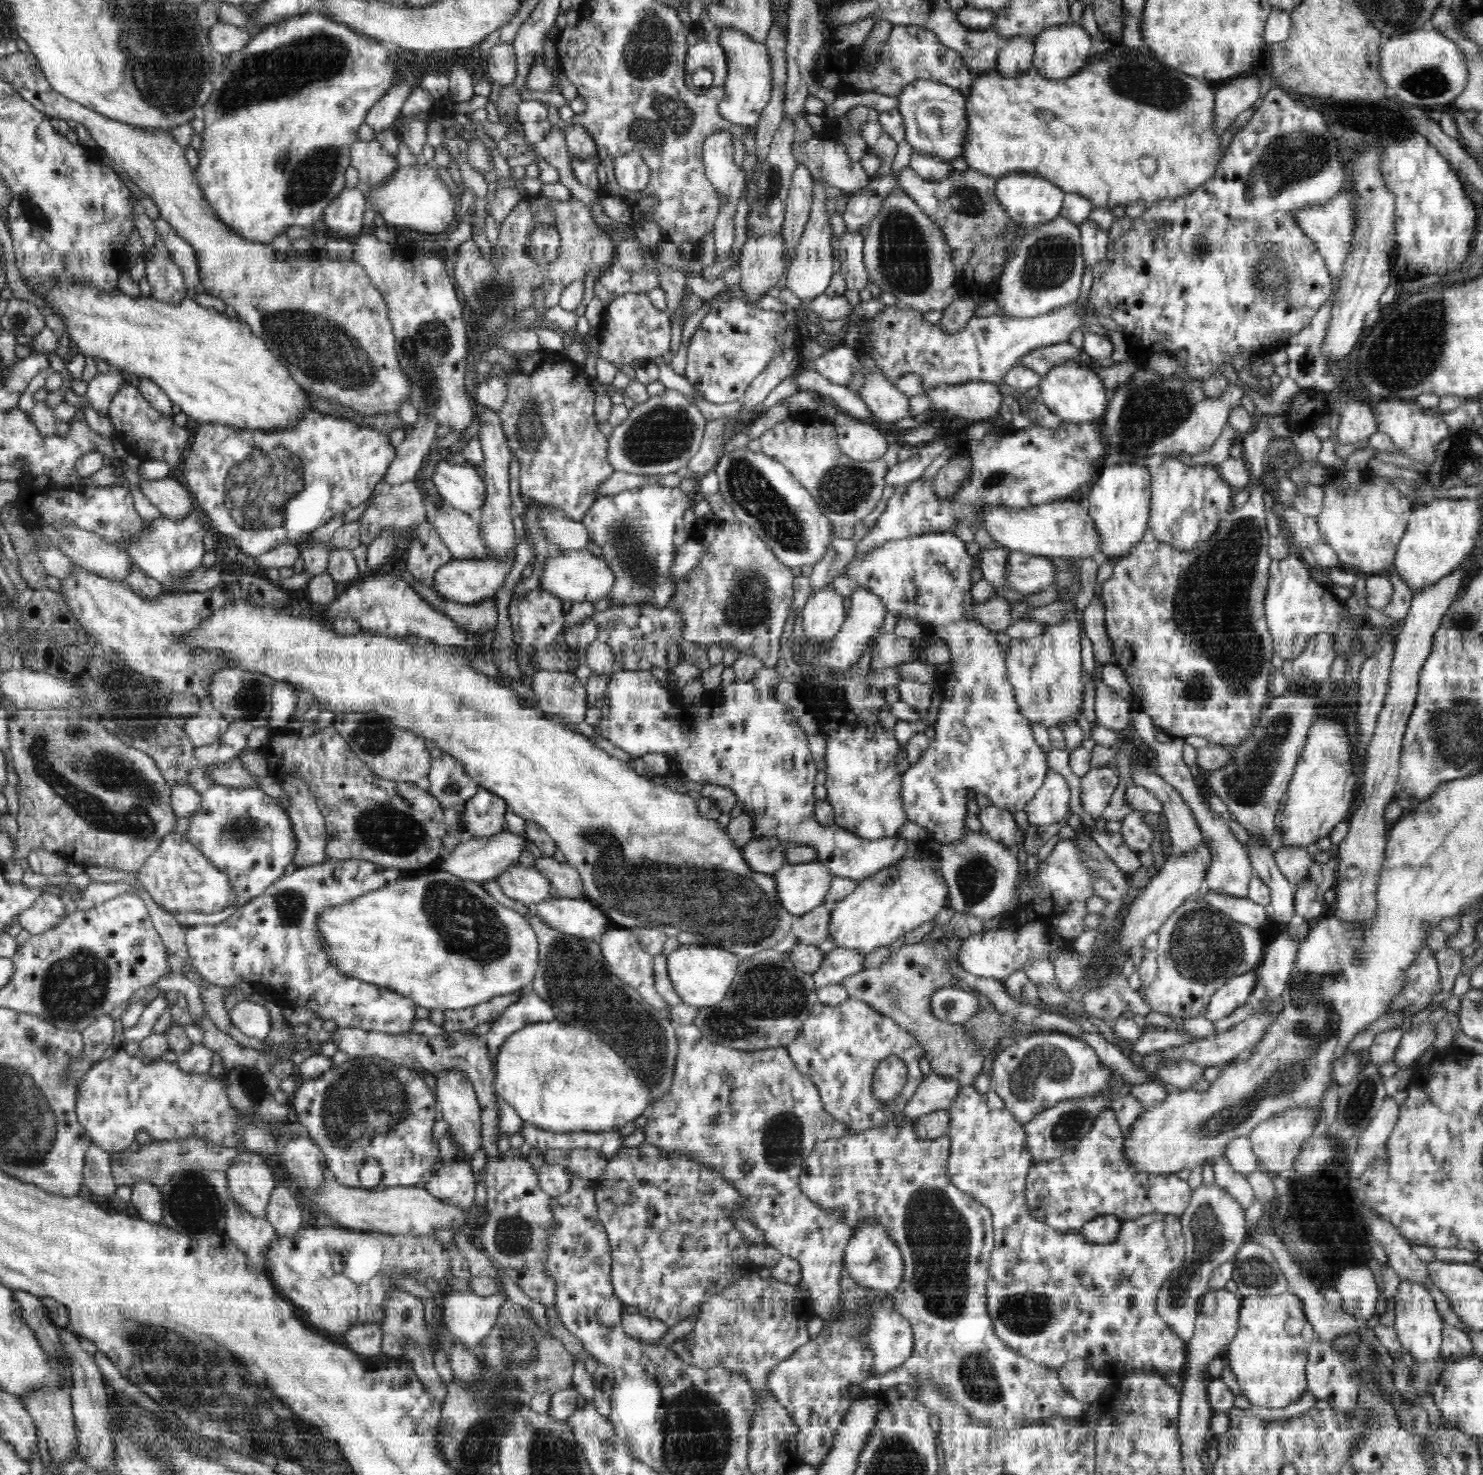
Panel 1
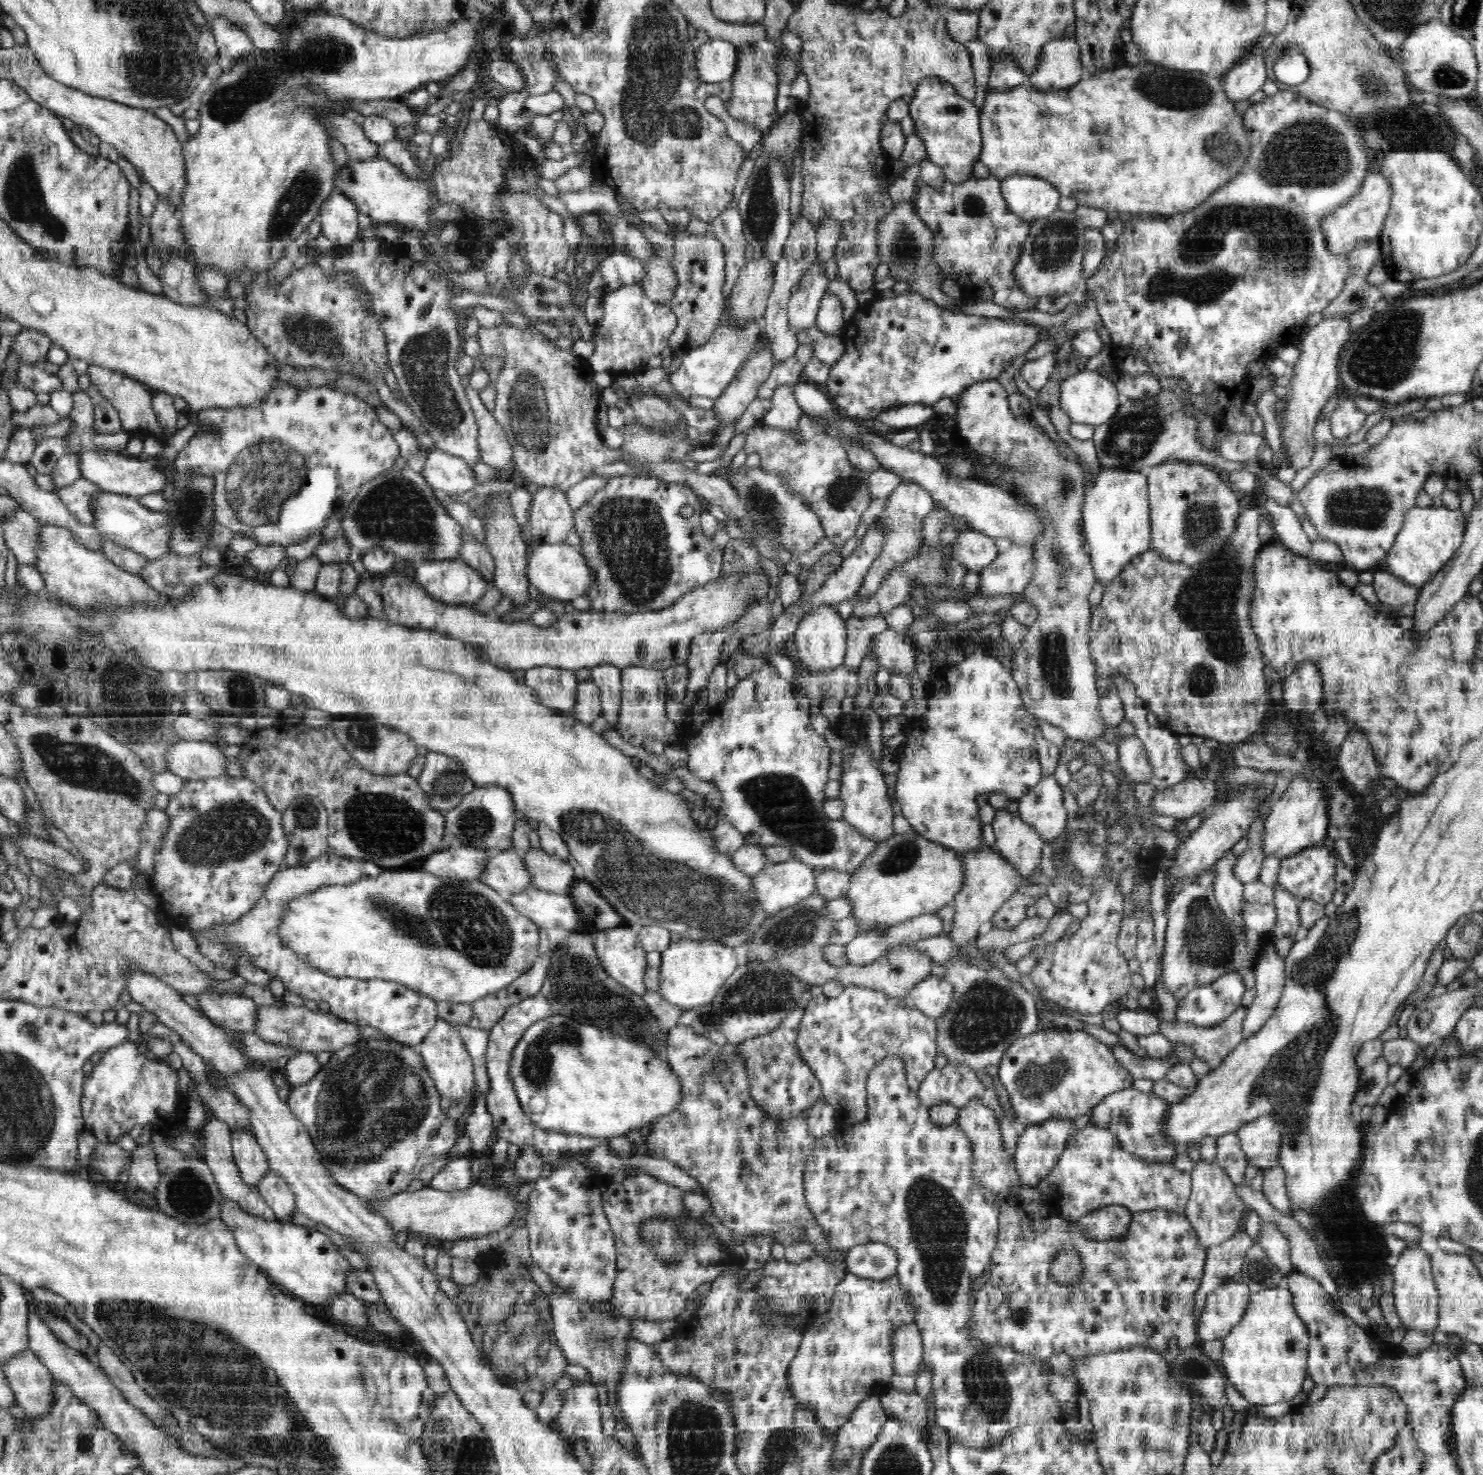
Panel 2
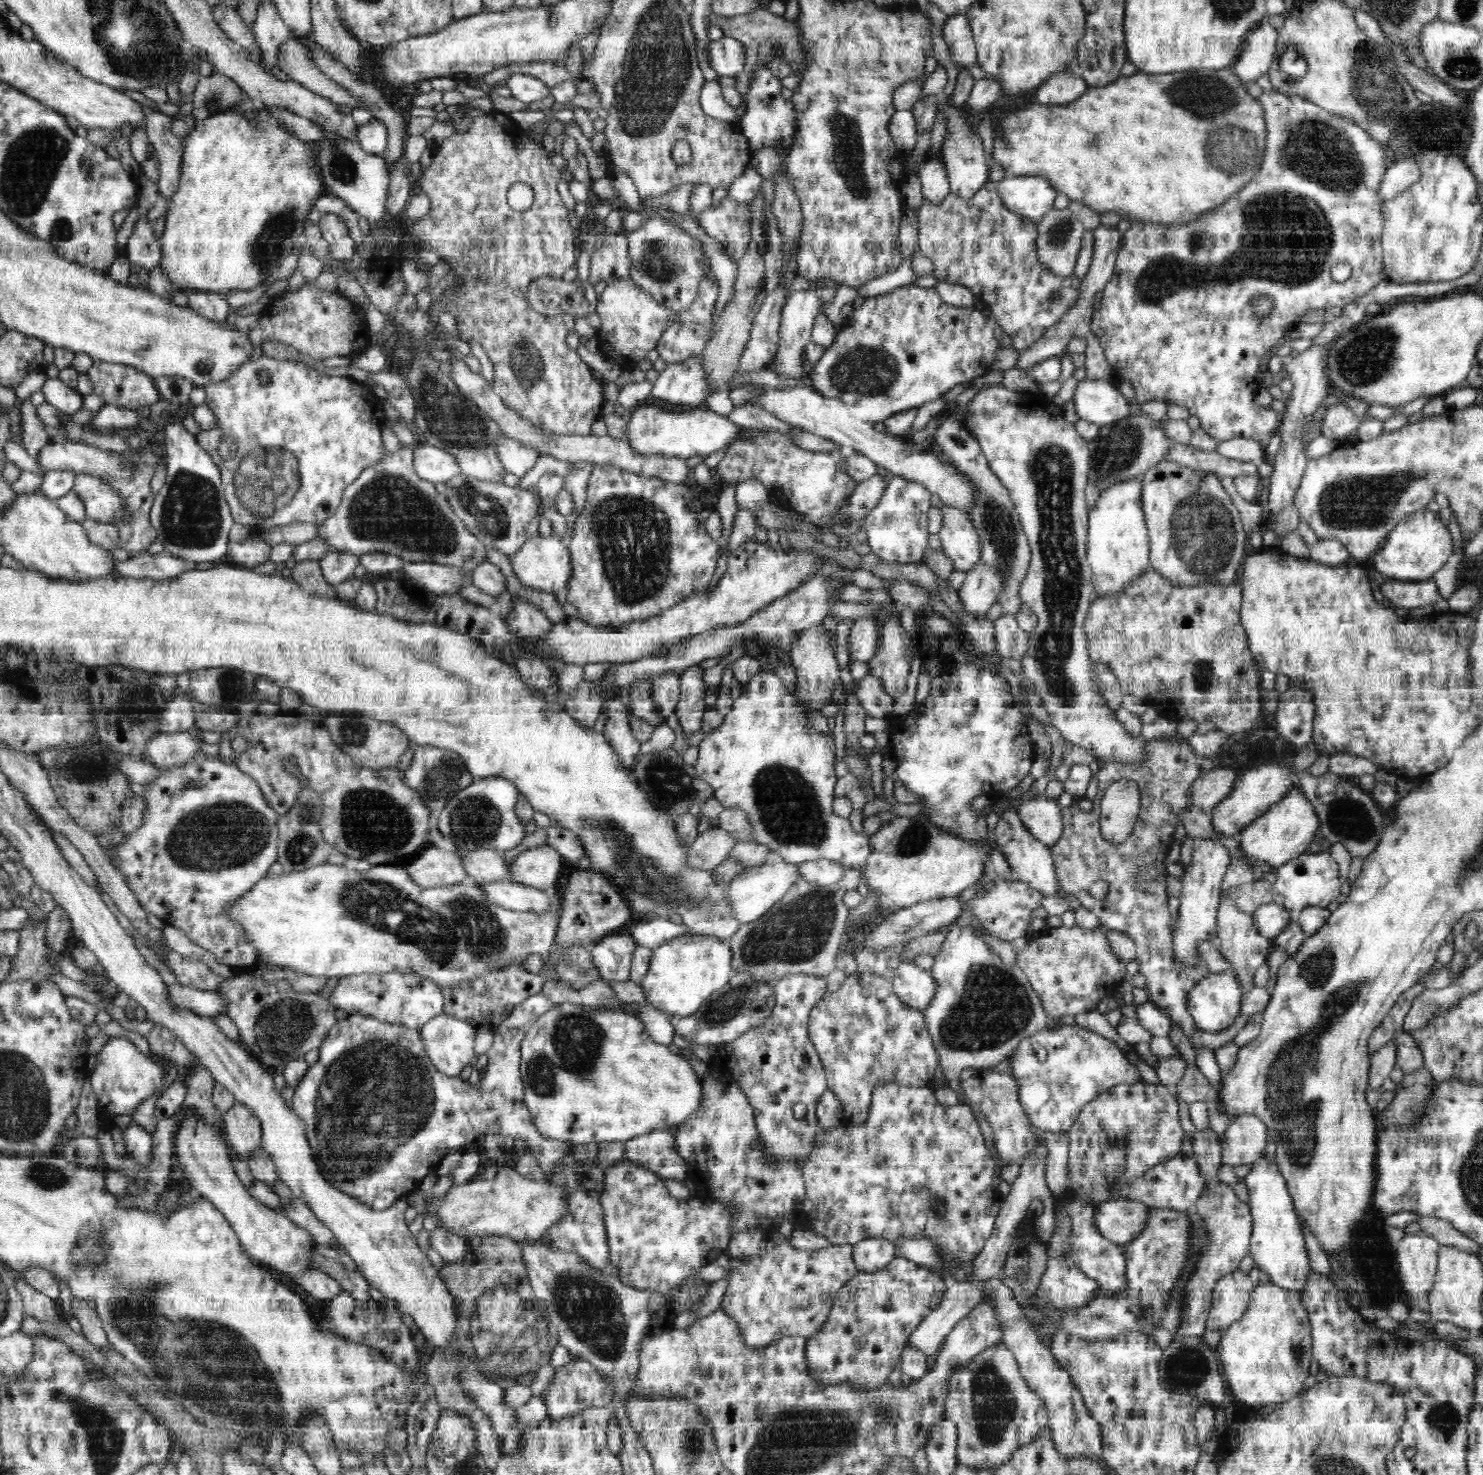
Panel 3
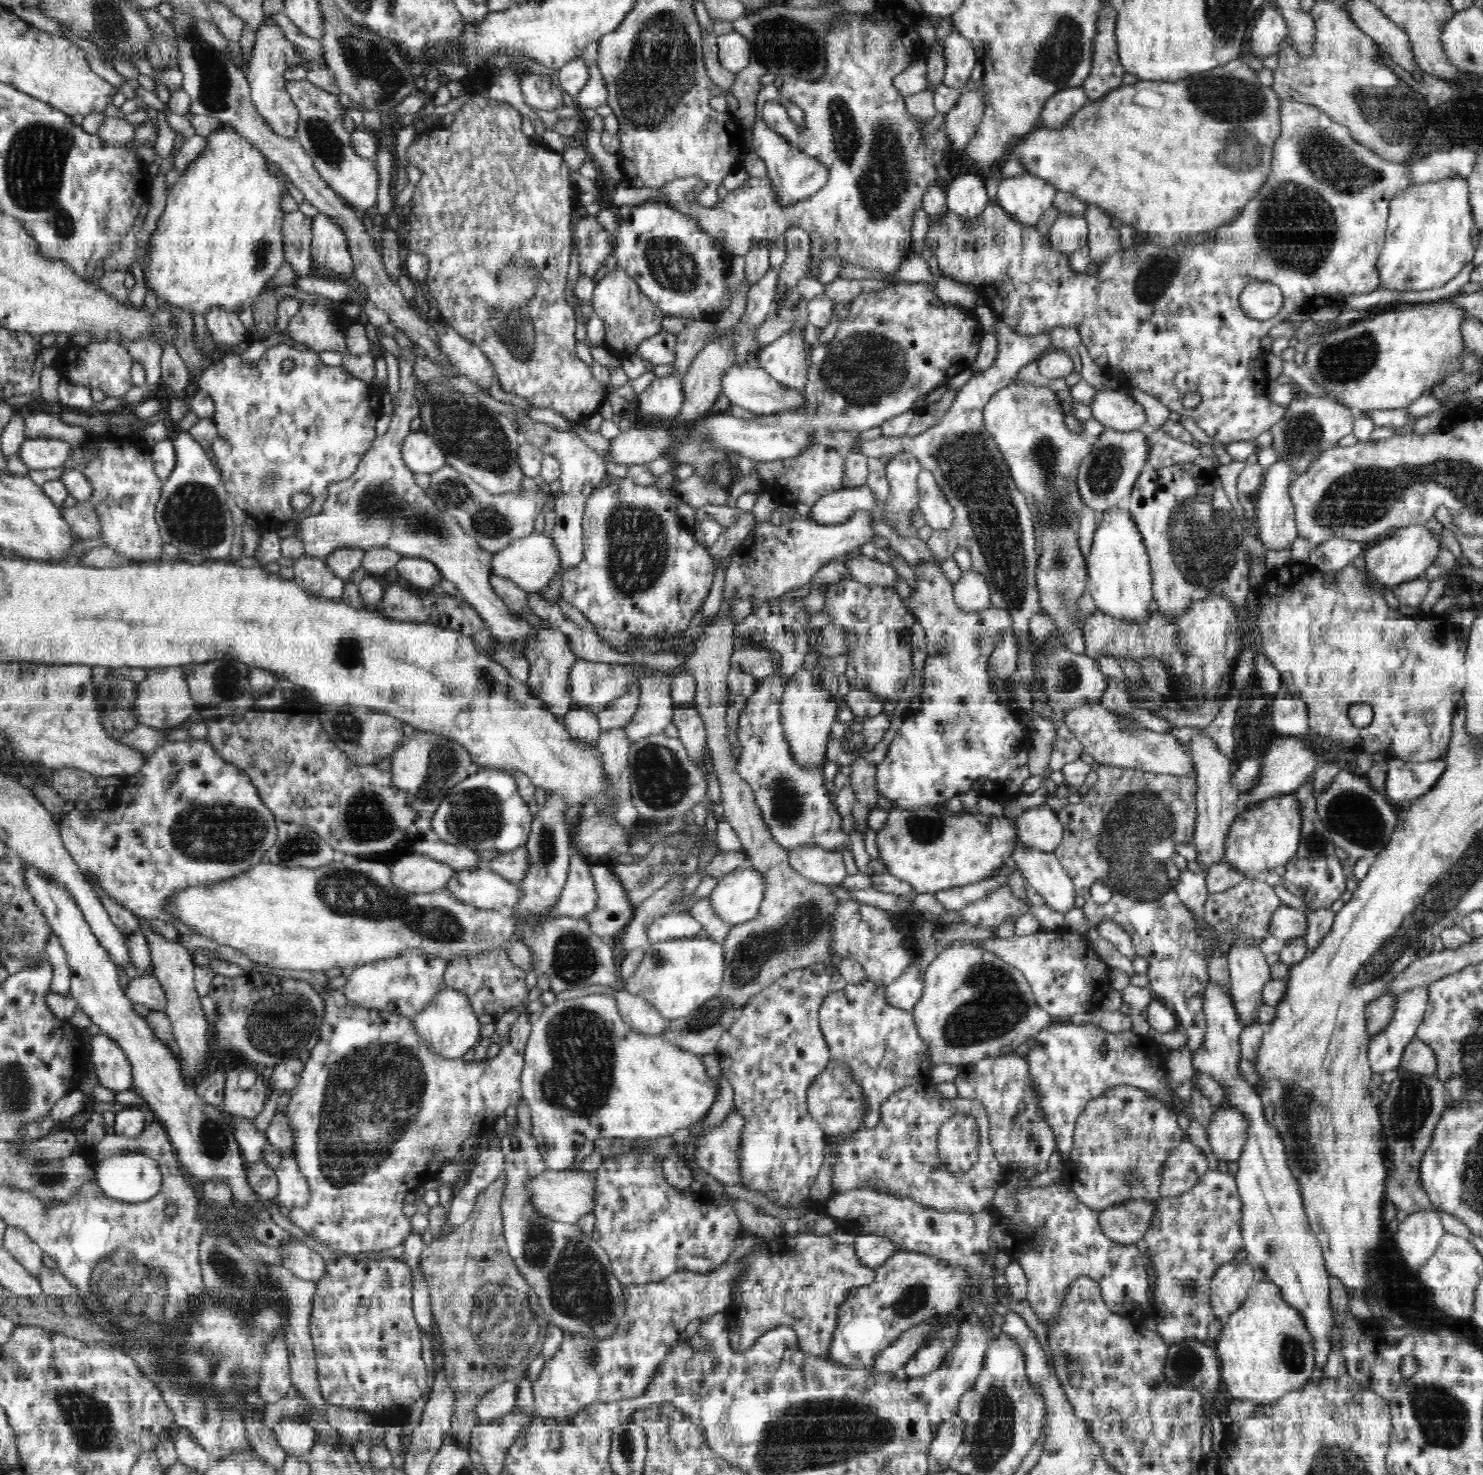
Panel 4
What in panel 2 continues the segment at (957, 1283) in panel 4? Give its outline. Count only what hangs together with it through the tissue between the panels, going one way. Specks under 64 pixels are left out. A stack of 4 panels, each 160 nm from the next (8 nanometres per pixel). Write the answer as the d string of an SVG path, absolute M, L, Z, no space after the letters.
M851 1273L844 1276L827 1311L816 1320L811 1320L803 1331L801 1346L787 1374L795 1402L814 1411L816 1422L825 1434L832 1434L848 1421L858 1404L870 1397L881 1398L890 1390L888 1381L894 1374L891 1336L901 1324L913 1323L914 1317L911 1296L900 1287L898 1274L884 1281L867 1280Z

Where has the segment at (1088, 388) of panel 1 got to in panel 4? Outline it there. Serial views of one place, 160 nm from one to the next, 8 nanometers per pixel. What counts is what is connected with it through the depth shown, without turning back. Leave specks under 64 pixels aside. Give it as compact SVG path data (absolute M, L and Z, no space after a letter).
M1118 387L1097 391L1090 408L1093 418L1106 429L1133 431L1145 428L1144 408Z

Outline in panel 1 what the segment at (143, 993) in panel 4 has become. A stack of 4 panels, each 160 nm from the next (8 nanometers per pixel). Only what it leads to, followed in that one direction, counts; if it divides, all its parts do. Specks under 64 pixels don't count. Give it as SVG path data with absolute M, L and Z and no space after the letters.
M241 1001L229 1011L232 1024L236 1025L246 1036L264 1040L272 1030L272 1018L267 1006Z

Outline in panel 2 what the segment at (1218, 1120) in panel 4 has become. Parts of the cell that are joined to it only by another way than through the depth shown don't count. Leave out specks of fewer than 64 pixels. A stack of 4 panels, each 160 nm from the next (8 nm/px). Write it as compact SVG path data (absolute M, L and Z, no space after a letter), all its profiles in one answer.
M1265 1114L1244 1124L1236 1134L1249 1164L1262 1169L1279 1166L1281 1128L1274 1117Z

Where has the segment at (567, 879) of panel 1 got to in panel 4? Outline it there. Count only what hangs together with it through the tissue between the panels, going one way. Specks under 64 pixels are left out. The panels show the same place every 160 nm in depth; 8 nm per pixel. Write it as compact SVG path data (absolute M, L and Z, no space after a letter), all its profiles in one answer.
M522 846L511 851L498 851L498 856L485 864L486 868L520 888L529 872L530 859L528 859L526 846Z

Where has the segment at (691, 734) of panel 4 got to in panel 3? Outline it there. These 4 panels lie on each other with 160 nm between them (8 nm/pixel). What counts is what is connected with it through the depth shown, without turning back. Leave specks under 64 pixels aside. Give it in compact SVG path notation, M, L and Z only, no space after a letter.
M699 665L685 668L680 675L680 698L675 715L684 733L698 733L702 730L702 716L707 710L704 696L707 684L704 669Z

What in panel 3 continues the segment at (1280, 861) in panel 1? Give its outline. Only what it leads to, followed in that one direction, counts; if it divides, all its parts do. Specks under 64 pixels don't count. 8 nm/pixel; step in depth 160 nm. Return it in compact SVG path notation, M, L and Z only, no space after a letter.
M1329 851L1320 853L1304 853L1274 870L1276 881L1269 886L1273 898L1284 905L1293 914L1298 914L1304 907L1320 905L1327 907L1338 898L1342 884L1338 865Z

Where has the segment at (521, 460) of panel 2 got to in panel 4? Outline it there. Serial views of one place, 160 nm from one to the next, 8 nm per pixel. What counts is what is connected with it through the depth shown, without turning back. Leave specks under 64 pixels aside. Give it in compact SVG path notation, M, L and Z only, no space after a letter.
M485 69L478 70L476 74L468 73L459 81L468 94L473 96L472 100L469 100L454 113L452 124L446 127L438 126L430 132L422 133L420 137L413 140L406 152L410 164L422 172L407 209L411 226L408 242L409 251L422 254L429 261L428 277L425 282L430 287L430 296L438 305L440 321L454 328L460 337L472 341L474 345L480 347L482 352L485 352L494 367L500 389L505 393L526 398L531 408L552 409L571 423L584 423L586 419L599 411L608 393L604 384L592 376L591 366L588 366L576 355L574 349L577 344L575 312L567 304L565 297L570 254L572 253L570 246L572 242L571 216L574 208L578 205L580 191L570 182L570 168L564 162L561 153L551 150L548 146L522 133L520 125L523 116L520 115L519 110L502 100L474 97L487 88L487 71Z

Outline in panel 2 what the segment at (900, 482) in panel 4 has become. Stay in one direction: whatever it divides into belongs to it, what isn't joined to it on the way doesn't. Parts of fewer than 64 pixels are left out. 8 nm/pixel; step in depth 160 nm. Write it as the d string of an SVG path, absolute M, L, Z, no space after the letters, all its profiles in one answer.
M903 482L899 484L888 496L887 507L875 520L884 527L887 536L885 537L884 548L875 560L874 564L867 572L867 576L860 586L859 591L852 597L851 601L855 604L856 600L864 600L864 598L872 598L874 592L878 590L883 578L899 563L908 560L918 547L924 543L922 537L923 518L930 514L935 507L932 495L918 483Z

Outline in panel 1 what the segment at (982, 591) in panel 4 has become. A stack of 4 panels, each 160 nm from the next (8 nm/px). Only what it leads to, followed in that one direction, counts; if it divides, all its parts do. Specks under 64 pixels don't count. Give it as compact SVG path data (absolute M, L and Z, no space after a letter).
M1010 551L1006 560L1008 585L1023 595L1034 594L1054 582L1054 565L1047 557Z

